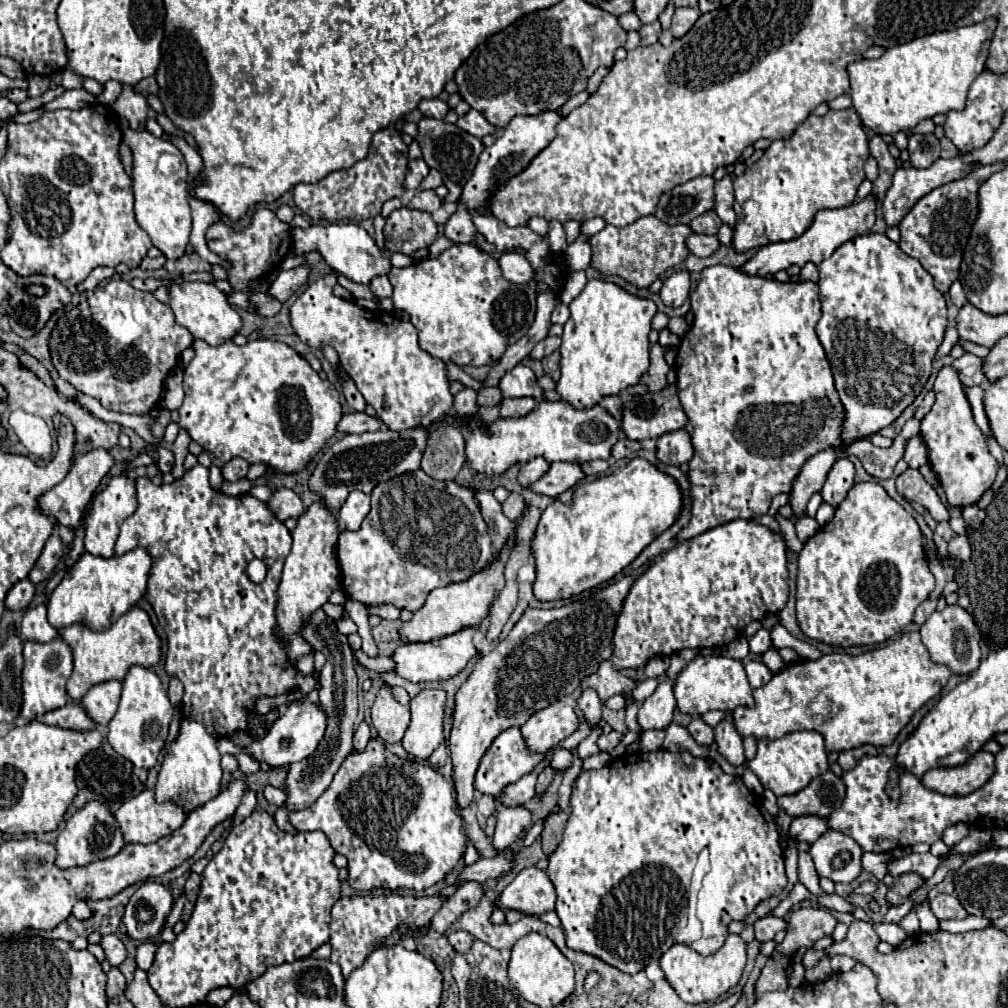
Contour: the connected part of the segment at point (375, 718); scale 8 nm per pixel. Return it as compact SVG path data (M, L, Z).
M382 683L372 705L372 725L386 743L398 743L410 725L410 709L394 699L388 683Z

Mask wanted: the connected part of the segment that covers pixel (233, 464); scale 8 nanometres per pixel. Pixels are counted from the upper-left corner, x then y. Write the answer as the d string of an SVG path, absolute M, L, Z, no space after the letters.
M232 459L222 467L222 475L226 481L240 481L248 473L248 463L244 459Z

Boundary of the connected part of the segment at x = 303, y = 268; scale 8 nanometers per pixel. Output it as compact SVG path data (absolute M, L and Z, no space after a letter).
M300 265L296 269L290 269L290 271L280 271L278 277L270 283L268 287L268 295L278 299L280 303L284 303L298 287L302 287L308 279L308 273L310 273L310 267L308 265Z

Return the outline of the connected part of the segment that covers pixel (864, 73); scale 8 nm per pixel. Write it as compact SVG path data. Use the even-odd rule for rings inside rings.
M986 17L982 23L974 23L974 25L966 25L966 27L960 27L960 29L952 29L952 31L940 31L940 33L932 33L932 35L926 35L926 37L920 37L920 39L914 39L910 43L904 43L904 45L896 45L896 47L890 47L884 51L882 57L878 59L860 59L860 61L854 61L850 67L848 67L848 73L850 73L850 87L852 87L852 105L854 109L858 111L860 115L860 121L872 129L874 133L878 135L894 135L898 131L908 131L912 129L914 125L918 125L922 119L930 119L934 117L936 113L946 113L946 111L960 111L964 109L966 105L966 95L968 95L968 89L972 85L972 81L986 69L986 59L988 59L988 43L992 41L994 37L994 29L996 29L996 17Z

